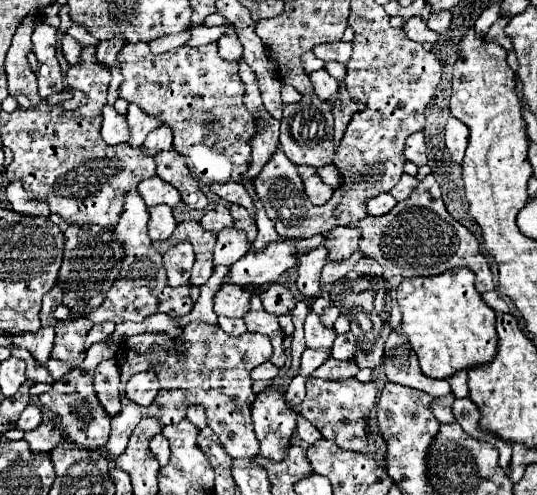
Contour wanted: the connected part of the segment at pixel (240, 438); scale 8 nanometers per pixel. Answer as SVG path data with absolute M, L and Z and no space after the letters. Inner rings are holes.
M192 321L184 327L186 335L186 357L178 359L174 355L174 341L168 335L136 335L118 343L116 365L120 369L122 383L140 371L152 369L158 375L162 385L158 397L152 405L140 407L124 397L122 393L122 411L114 417L112 433L106 443L106 451L114 457L122 455L128 439L142 417L156 417L164 425L178 423L190 405L204 405L208 415L208 427L220 437L226 453L230 457L256 457L260 443L254 435L252 423L252 403L256 401L256 393L252 391L250 371L272 357L272 345L266 335L244 333L240 337L226 335L218 325Z

